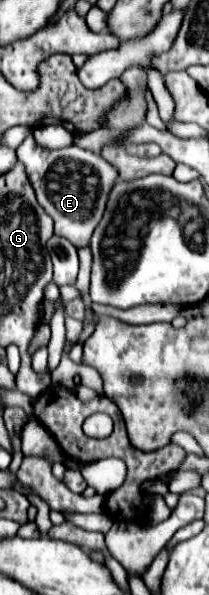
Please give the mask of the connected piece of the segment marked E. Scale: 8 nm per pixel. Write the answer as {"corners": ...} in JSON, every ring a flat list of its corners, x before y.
{"corners":[[27,136,19,144,17,158,25,164,27,178,35,188,39,204,53,218,55,234,67,238,73,246,87,246,95,224,99,224,103,216,107,192,117,180,117,170,91,150,83,150,75,144,61,150,49,150,41,148,33,136]]}

